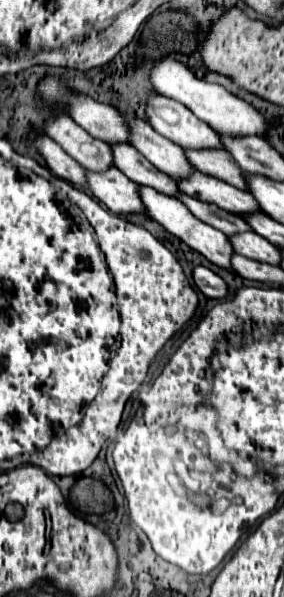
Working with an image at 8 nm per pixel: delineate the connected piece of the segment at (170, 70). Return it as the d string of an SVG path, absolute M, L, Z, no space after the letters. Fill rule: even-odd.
M164 59L164 61L156 63L150 69L148 79L160 95L166 95L166 97L176 99L178 103L186 105L198 119L202 119L204 123L208 123L212 129L216 129L220 133L228 133L228 135L264 135L264 131L268 129L268 121L254 107L250 107L246 101L228 93L224 87L198 79L180 61Z

